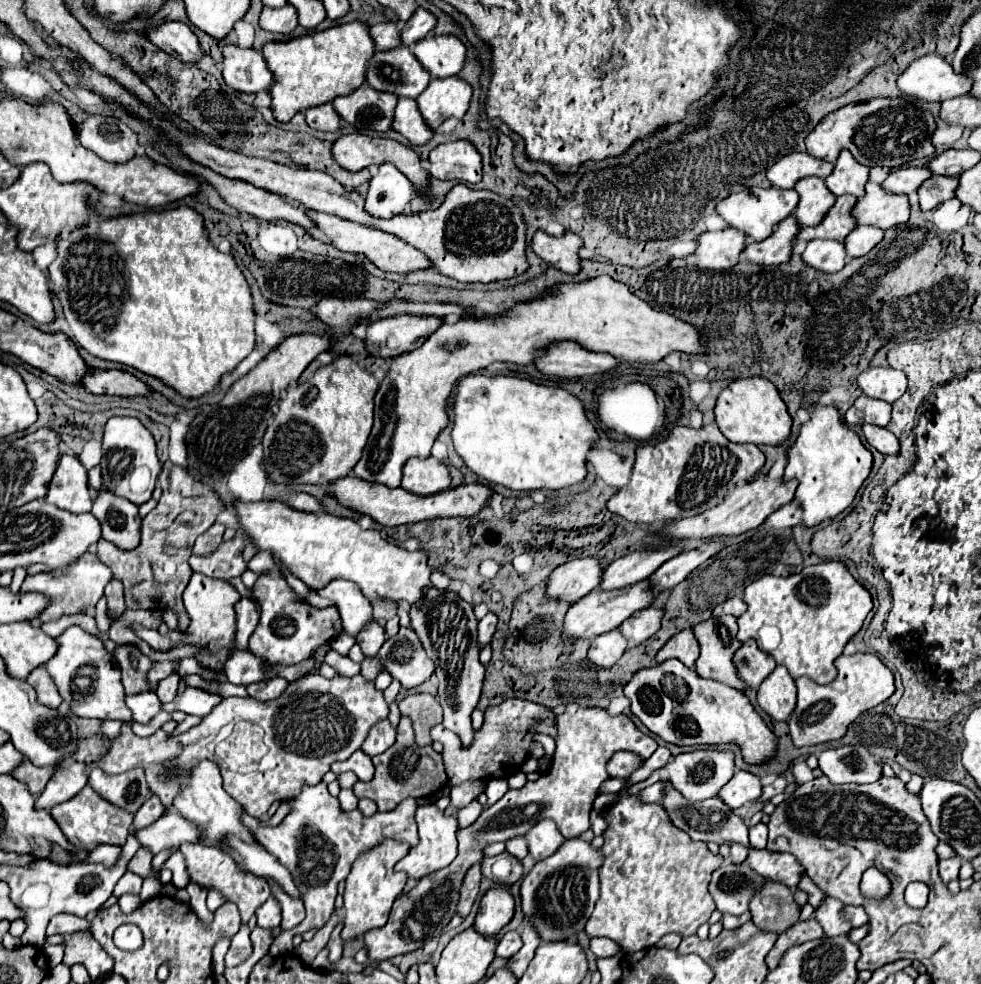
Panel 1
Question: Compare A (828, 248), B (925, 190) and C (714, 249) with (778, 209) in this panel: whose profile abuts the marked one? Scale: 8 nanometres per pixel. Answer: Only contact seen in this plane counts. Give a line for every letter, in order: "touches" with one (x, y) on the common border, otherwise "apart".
A: apart
B: apart
C: touches (741, 231)

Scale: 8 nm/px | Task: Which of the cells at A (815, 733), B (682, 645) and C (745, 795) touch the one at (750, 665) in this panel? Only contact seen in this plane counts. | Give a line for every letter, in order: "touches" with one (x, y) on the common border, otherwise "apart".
A: apart
B: apart
C: apart

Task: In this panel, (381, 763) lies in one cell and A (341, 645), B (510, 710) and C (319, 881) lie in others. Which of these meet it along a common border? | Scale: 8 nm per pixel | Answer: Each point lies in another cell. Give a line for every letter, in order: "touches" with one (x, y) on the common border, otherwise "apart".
A: apart
B: touches (444, 767)
C: touches (397, 804)

